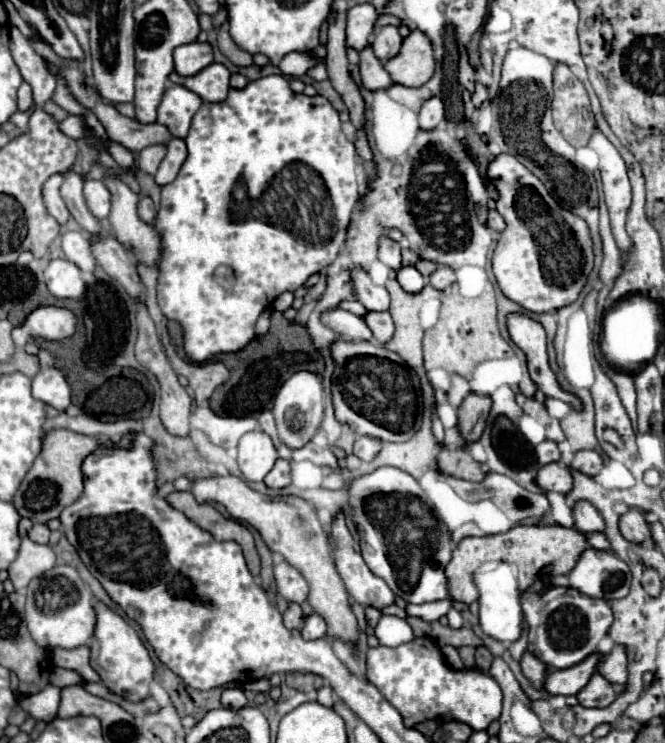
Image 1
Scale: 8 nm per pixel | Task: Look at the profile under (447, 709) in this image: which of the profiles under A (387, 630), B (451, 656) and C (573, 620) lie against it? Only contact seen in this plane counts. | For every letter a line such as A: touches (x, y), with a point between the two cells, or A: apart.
A: touches (396, 645)
B: touches (449, 663)
C: apart

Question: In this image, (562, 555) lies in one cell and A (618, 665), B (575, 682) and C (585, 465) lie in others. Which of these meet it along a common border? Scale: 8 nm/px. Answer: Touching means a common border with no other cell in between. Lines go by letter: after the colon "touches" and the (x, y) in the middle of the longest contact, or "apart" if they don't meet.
A: apart
B: apart
C: apart

